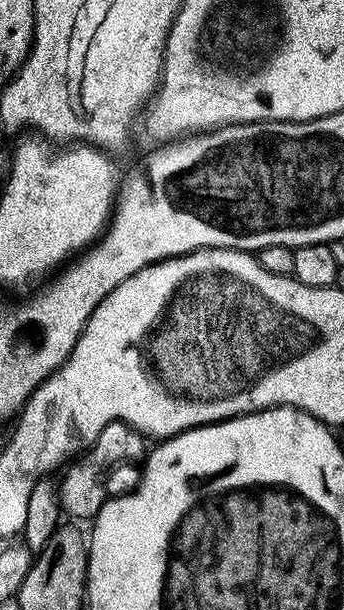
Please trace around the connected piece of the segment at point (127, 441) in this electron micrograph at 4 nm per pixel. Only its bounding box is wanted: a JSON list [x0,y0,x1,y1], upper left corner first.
[58,420,146,520]

